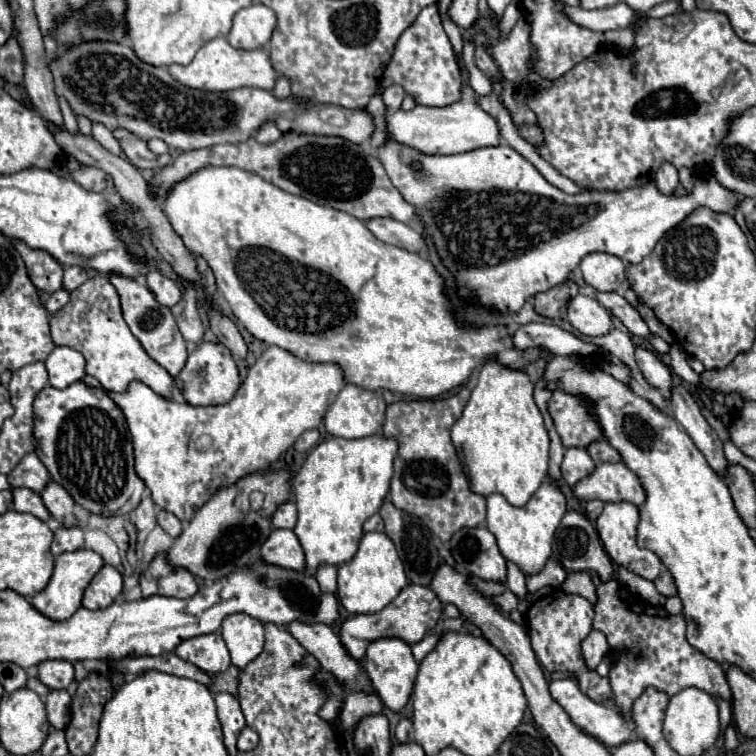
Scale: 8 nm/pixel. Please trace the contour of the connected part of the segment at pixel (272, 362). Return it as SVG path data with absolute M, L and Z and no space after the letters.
M267 347L257 363L249 369L237 395L225 405L193 407L189 403L175 403L159 397L147 385L133 381L125 393L109 393L127 417L127 425L135 449L135 471L149 487L153 501L181 521L189 521L197 509L203 507L221 487L235 485L239 479L261 473L283 455L301 433L317 429L325 417L327 407L345 387L343 371L333 363L307 363L283 351L281 347Z

